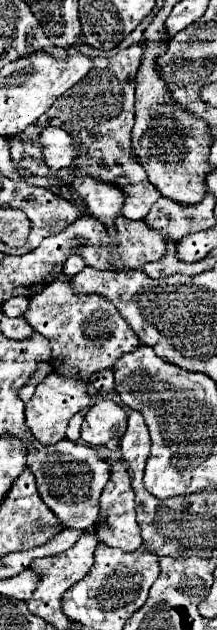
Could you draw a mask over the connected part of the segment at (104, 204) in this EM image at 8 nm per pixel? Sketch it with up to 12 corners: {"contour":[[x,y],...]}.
{"contour":[[93,177],[73,187],[89,213],[113,231],[121,215],[121,191]]}

